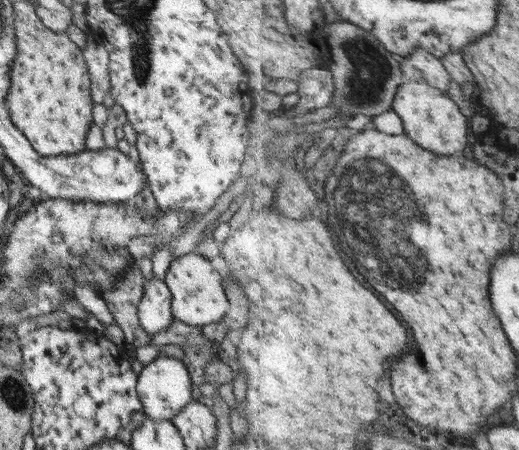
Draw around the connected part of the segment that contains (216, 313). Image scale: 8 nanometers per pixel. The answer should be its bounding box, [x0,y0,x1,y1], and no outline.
[163,252,234,327]

